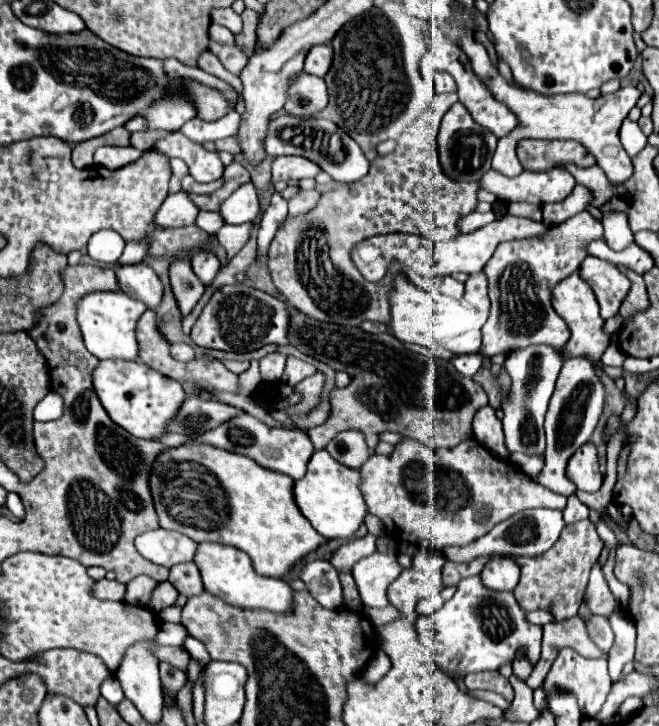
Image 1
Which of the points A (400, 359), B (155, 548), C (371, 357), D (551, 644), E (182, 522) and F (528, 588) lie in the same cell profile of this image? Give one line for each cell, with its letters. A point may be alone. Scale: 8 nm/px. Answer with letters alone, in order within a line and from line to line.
A C
B
D
E
F

